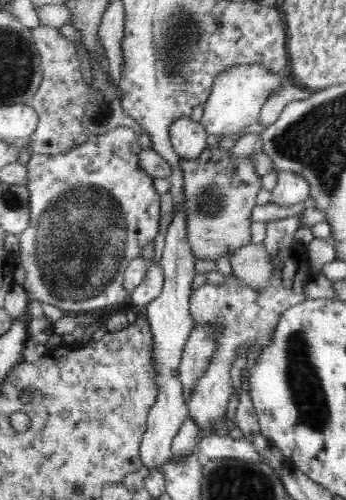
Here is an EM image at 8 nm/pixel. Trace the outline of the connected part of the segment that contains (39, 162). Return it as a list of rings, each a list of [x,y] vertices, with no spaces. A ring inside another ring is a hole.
[[[119,126],[107,131],[105,135],[88,136],[83,144],[75,146],[65,153],[31,154],[25,166],[27,168],[26,187],[30,201],[30,224],[19,236],[20,251],[16,256],[19,256],[23,269],[27,272],[27,292],[32,299],[38,300],[40,303],[49,303],[50,306],[71,315],[117,306],[128,300],[129,295],[123,287],[125,271],[132,259],[140,257],[143,247],[157,237],[157,233],[159,233],[159,212],[161,211],[161,196],[157,194],[153,186],[153,178],[143,172],[139,164],[139,153],[142,149],[138,136],[139,132],[135,127]]]

